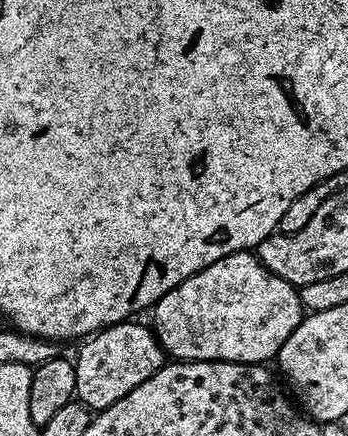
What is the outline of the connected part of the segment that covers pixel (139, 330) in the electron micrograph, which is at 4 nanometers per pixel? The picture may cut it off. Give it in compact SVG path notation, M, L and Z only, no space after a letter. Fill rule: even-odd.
M139 322L114 324L94 333L78 345L79 353L73 356L75 366L74 399L92 410L113 406L129 390L141 386L145 378L153 378L165 363L163 347L159 345L154 331Z

